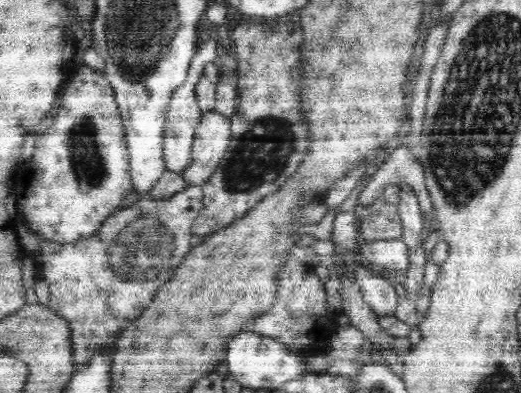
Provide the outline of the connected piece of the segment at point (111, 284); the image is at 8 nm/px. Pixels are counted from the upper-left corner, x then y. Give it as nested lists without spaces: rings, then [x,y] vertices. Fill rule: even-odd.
[[[186,185],[182,192],[166,200],[154,200],[144,195],[132,206],[116,210],[89,237],[73,243],[60,244],[41,239],[38,280],[48,284],[48,307],[68,321],[73,344],[75,370],[84,366],[98,350],[113,354],[121,331],[142,314],[154,300],[158,288],[168,282],[178,266],[192,250],[193,224],[203,207],[203,191],[200,186]]]

